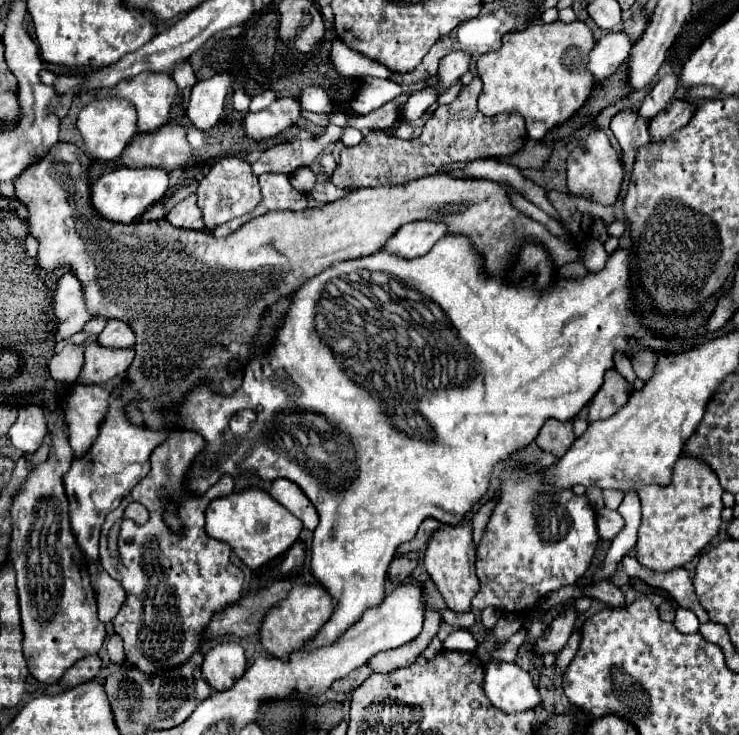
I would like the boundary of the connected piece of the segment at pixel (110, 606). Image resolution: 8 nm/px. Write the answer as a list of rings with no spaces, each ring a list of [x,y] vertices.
[[[90,562],[90,580],[92,580],[92,588],[96,592],[96,602],[98,602],[98,616],[102,622],[112,622],[114,616],[118,614],[120,604],[124,602],[124,588],[120,582],[112,580],[112,576],[108,576],[108,572],[104,572],[102,564]]]

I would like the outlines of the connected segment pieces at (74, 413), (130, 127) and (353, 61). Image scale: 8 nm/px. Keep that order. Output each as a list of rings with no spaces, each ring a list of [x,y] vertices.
[[[80,386],[68,392],[64,414],[70,428],[70,446],[74,456],[84,456],[94,444],[100,424],[108,412],[108,390],[102,386]]]
[[[114,98],[92,100],[88,106],[84,106],[80,110],[76,126],[82,134],[84,146],[90,152],[90,156],[96,158],[96,160],[104,160],[104,162],[120,158],[120,154],[126,148],[128,140],[138,130],[136,128],[136,110],[134,110],[134,106],[124,102],[124,100],[114,100]]]
[[[338,38],[332,40],[332,50],[330,50],[330,60],[334,64],[334,70],[342,78],[366,78],[366,76],[376,76],[376,78],[388,78],[392,72],[382,66],[376,60],[370,60],[358,52],[352,52],[344,42]]]

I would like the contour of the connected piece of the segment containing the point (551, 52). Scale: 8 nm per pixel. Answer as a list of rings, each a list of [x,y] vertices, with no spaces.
[[[556,20],[552,24],[532,24],[526,30],[508,32],[504,36],[502,48],[498,52],[484,54],[476,62],[476,74],[480,76],[480,80],[484,84],[484,88],[478,96],[478,110],[482,114],[518,112],[526,120],[528,136],[534,140],[540,140],[552,126],[568,120],[590,96],[594,78],[588,74],[586,62],[588,62],[588,52],[592,48],[594,48],[592,30],[580,20],[574,20],[570,24],[566,24],[562,20]]]

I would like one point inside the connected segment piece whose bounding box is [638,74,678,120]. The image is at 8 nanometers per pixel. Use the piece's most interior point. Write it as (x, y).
(662, 92)

